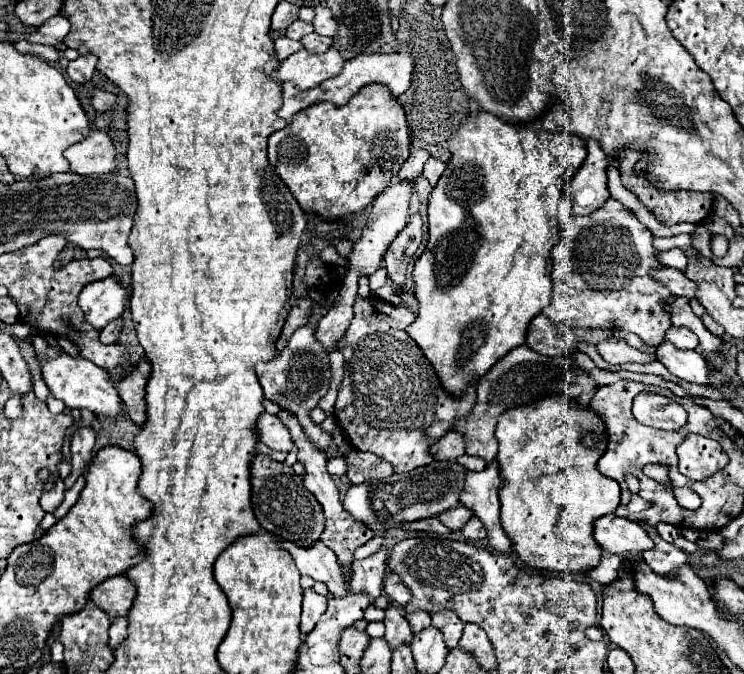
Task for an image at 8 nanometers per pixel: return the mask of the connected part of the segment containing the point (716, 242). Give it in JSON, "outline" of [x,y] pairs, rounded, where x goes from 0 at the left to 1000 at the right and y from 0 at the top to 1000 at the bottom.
{"outline":[[[957,350],[954,362],[957,362],[960,380],[965,380],[965,383],[970,383],[976,377],[976,371],[978,371],[978,356],[973,350]]]}

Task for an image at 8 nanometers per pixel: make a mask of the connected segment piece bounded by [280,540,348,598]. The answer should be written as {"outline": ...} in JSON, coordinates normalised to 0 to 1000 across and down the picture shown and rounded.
{"outline":[[[379,801],[376,810],[382,810],[392,822],[406,855],[417,855],[425,864],[435,864],[449,887],[460,887],[462,881],[468,881],[468,866],[460,855],[460,843],[452,834],[452,822],[446,822],[441,810],[425,804],[419,813],[403,813],[395,804]]]}

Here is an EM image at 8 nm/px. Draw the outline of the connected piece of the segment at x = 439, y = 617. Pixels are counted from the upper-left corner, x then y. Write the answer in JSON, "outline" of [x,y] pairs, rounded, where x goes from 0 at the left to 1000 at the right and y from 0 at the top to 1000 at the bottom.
{"outline":[[[594,905],[594,908],[581,911],[581,929],[591,932],[602,964],[608,964],[608,961],[616,958],[618,941],[624,938],[624,923],[608,905]]]}

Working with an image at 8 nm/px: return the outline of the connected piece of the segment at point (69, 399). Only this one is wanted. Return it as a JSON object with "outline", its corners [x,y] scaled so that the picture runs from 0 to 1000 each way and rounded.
{"outline":[[[65,513],[65,519],[59,525],[48,522],[48,531],[54,540],[56,564],[62,567],[67,585],[73,591],[83,593],[91,605],[105,605],[105,608],[118,605],[129,617],[142,617],[142,620],[153,620],[153,623],[164,620],[164,596],[161,596],[153,567],[142,549],[129,546],[124,537],[118,537],[108,528],[99,531],[73,513]]]}

